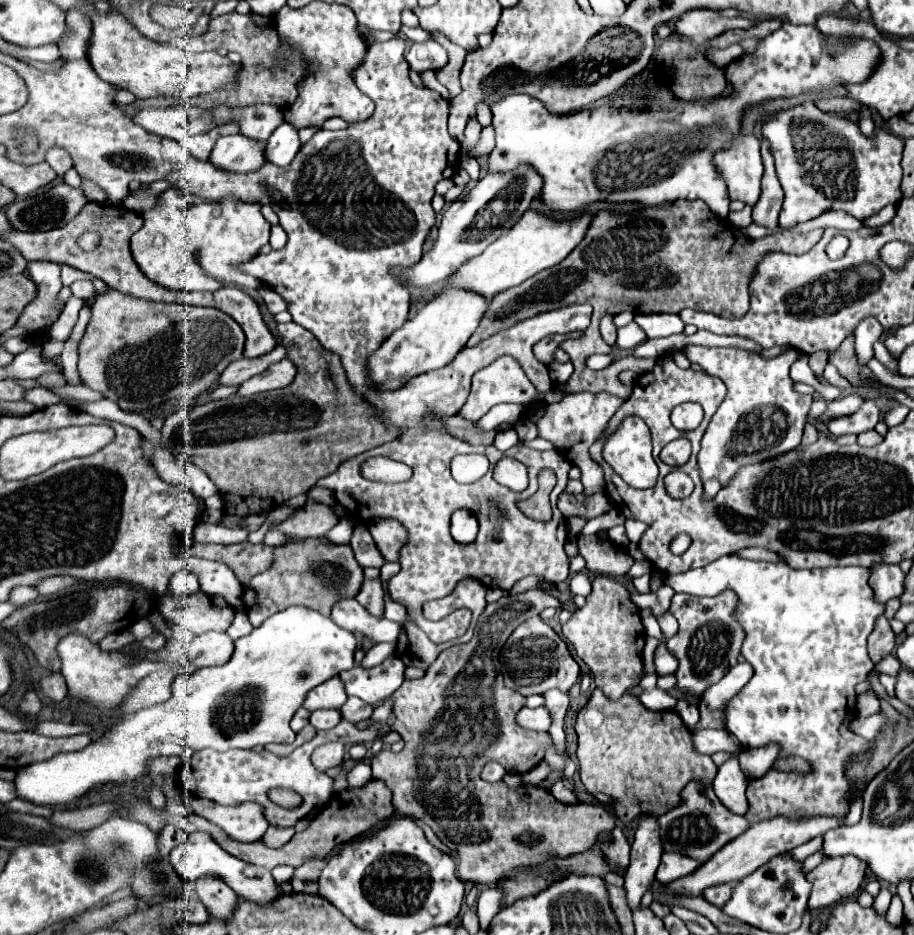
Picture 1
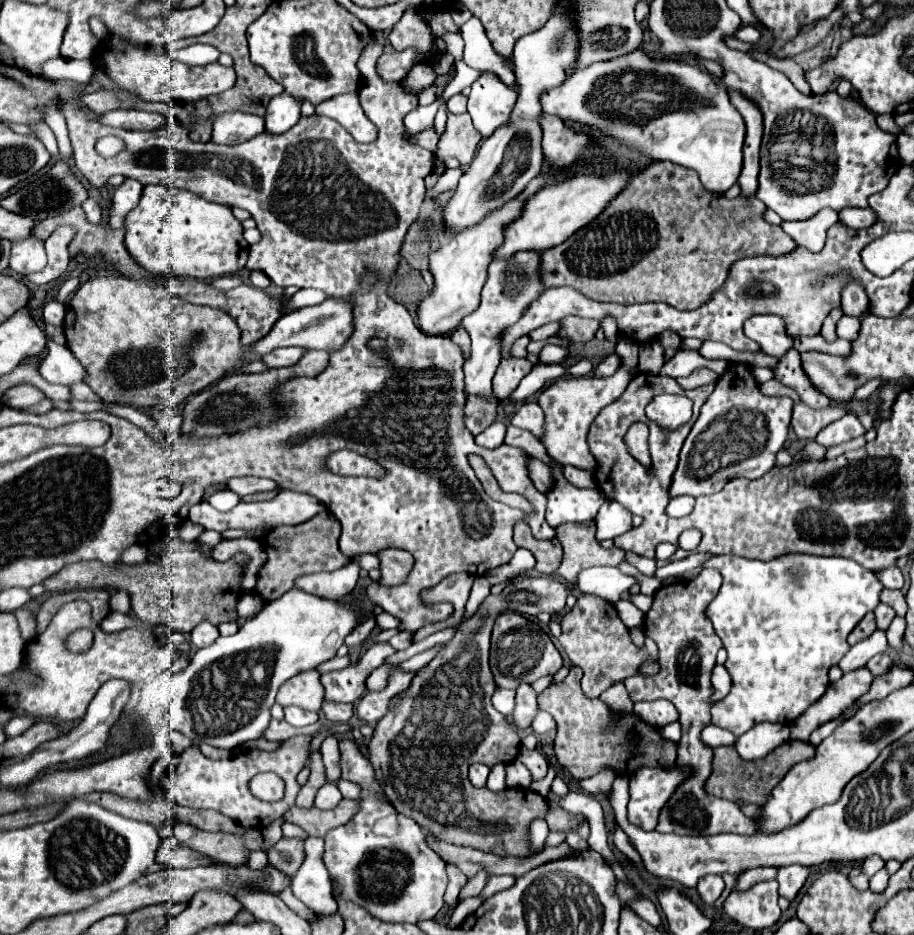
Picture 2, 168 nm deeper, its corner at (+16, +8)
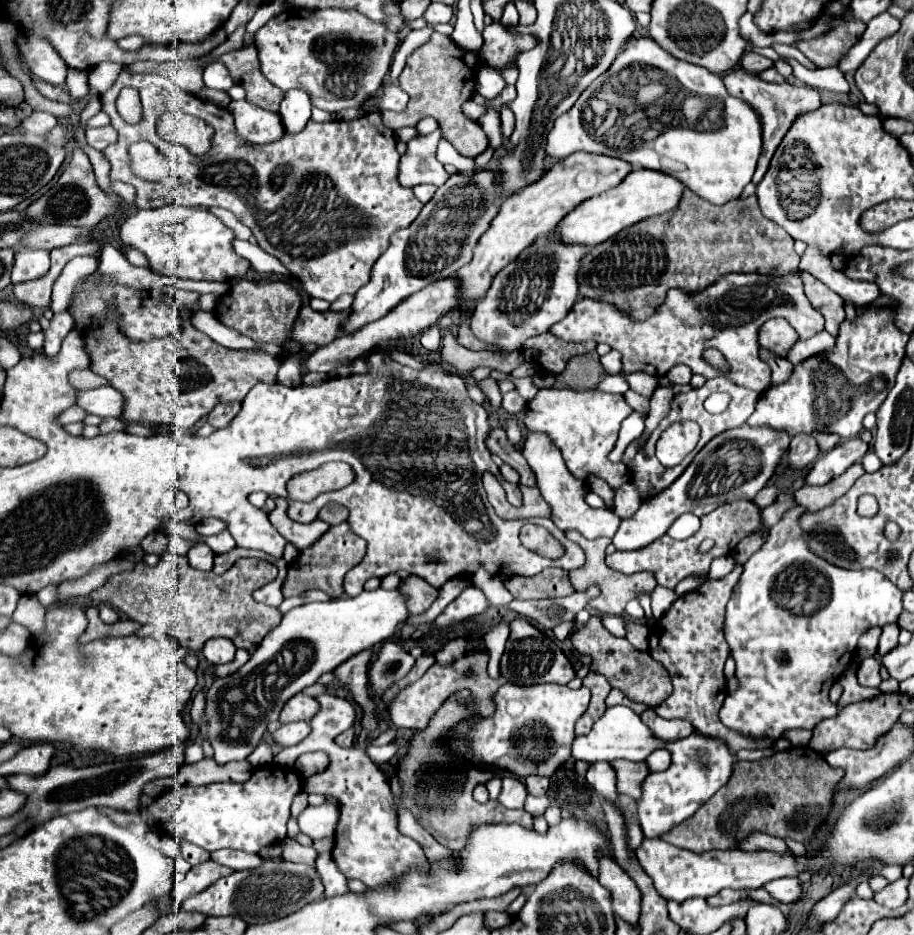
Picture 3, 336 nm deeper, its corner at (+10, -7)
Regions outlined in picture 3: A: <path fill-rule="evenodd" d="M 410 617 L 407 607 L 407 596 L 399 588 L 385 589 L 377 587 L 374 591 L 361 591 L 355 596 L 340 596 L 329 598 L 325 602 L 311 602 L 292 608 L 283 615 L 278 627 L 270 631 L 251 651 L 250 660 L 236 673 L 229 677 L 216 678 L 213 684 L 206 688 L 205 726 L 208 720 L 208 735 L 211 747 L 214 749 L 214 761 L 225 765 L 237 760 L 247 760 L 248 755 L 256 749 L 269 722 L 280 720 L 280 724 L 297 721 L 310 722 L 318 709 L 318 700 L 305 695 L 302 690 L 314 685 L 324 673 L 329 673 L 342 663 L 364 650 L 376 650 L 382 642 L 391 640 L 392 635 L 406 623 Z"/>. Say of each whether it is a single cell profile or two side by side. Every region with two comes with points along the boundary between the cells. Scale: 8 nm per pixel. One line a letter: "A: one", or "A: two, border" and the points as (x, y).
A: two, border (301, 692), (294, 694), (282, 706), (278, 716), (279, 719)

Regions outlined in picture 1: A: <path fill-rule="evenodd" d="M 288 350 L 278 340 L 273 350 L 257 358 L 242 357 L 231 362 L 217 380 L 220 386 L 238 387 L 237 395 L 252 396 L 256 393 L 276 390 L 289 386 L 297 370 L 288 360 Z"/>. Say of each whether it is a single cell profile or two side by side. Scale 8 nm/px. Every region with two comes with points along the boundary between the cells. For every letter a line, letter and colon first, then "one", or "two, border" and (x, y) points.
A: two, border (286, 359), (274, 362), (266, 369), (242, 382), (238, 387)

